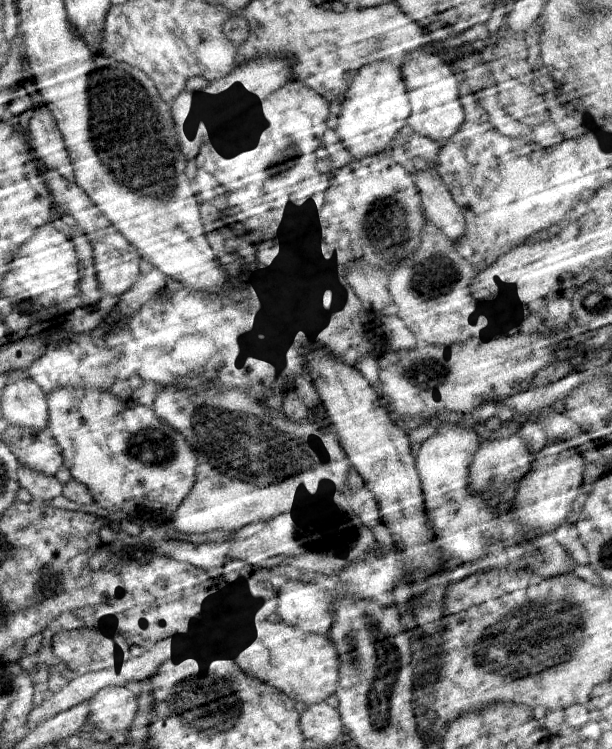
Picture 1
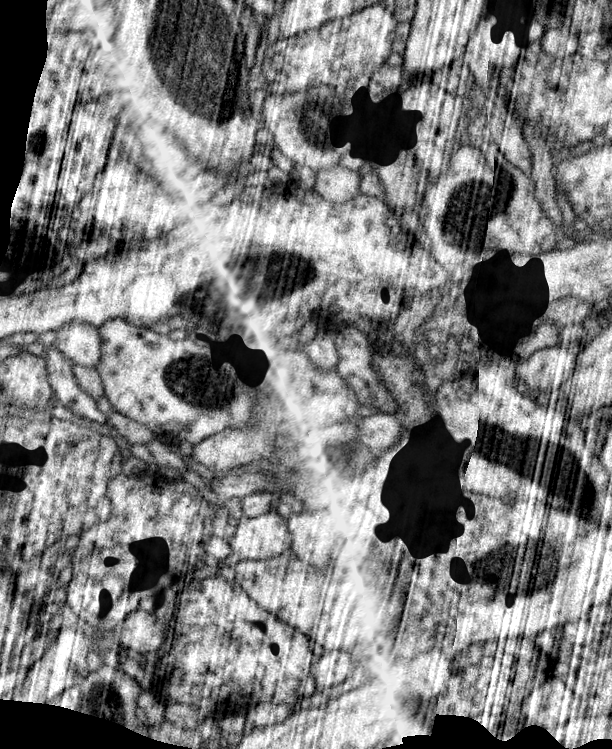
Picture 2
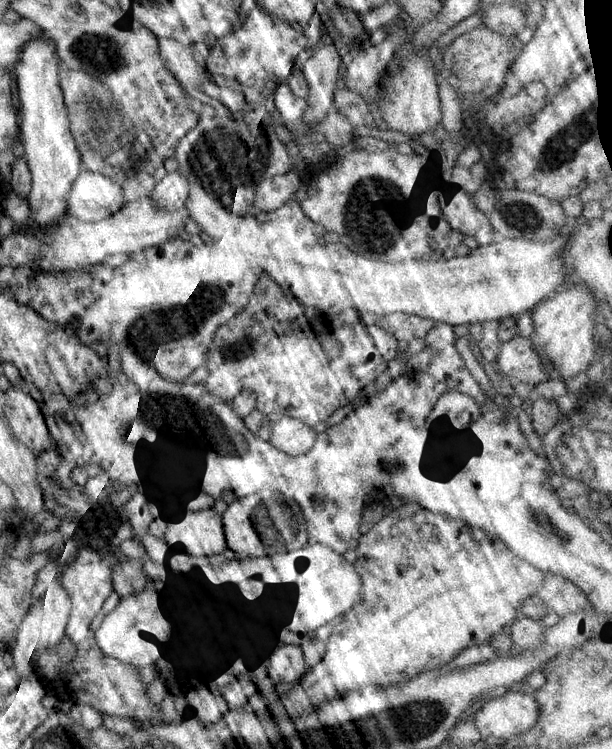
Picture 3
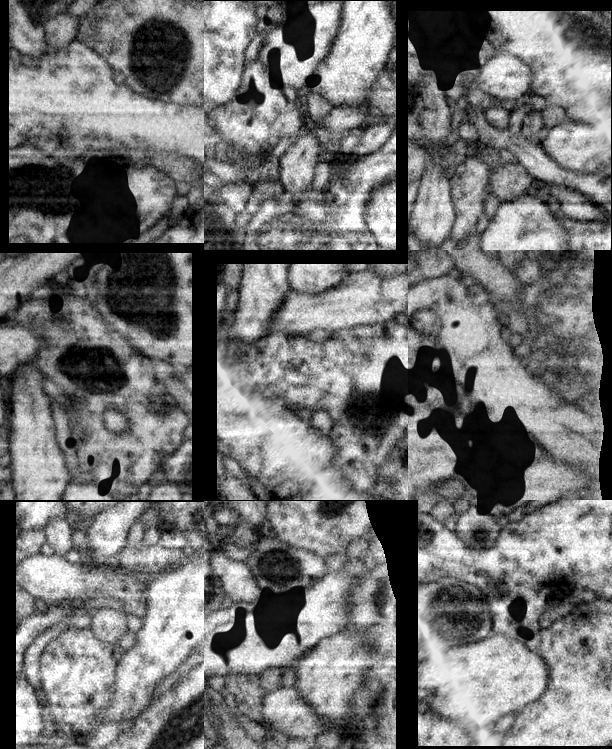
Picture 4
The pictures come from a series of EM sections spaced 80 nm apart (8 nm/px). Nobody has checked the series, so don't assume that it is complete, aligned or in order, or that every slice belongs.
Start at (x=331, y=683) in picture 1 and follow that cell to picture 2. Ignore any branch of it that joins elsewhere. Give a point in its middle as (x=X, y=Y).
(x=334, y=608)

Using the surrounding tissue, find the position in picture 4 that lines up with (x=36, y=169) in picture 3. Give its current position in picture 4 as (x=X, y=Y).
(x=19, y=479)

